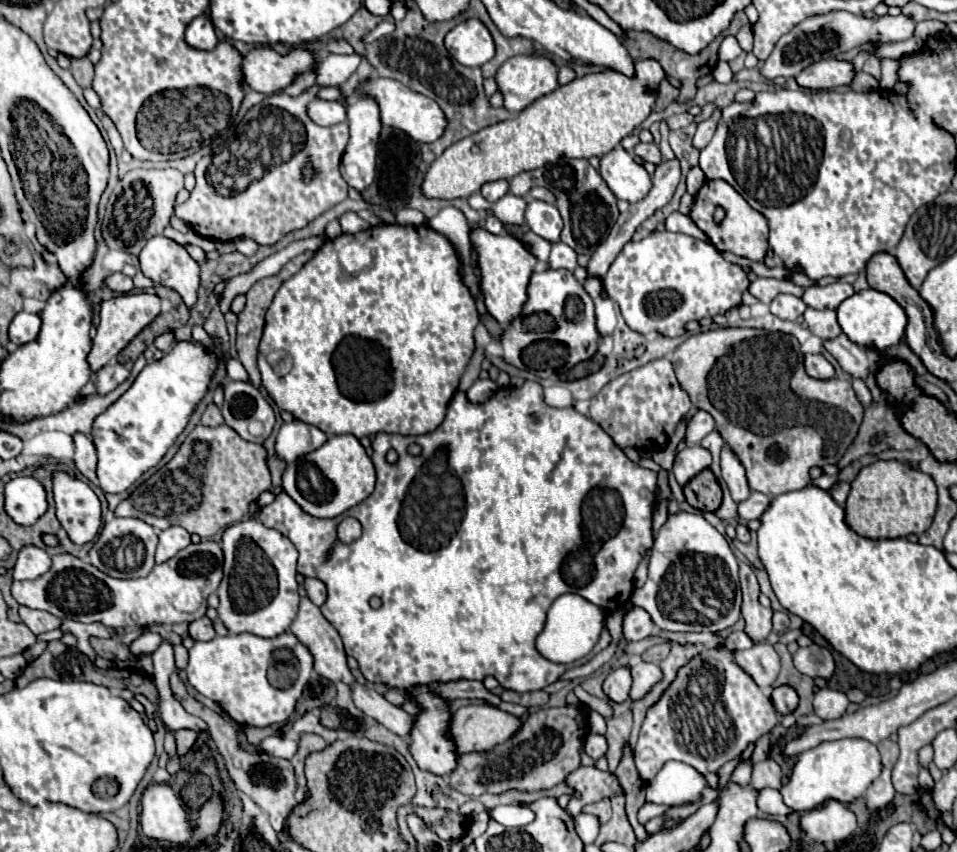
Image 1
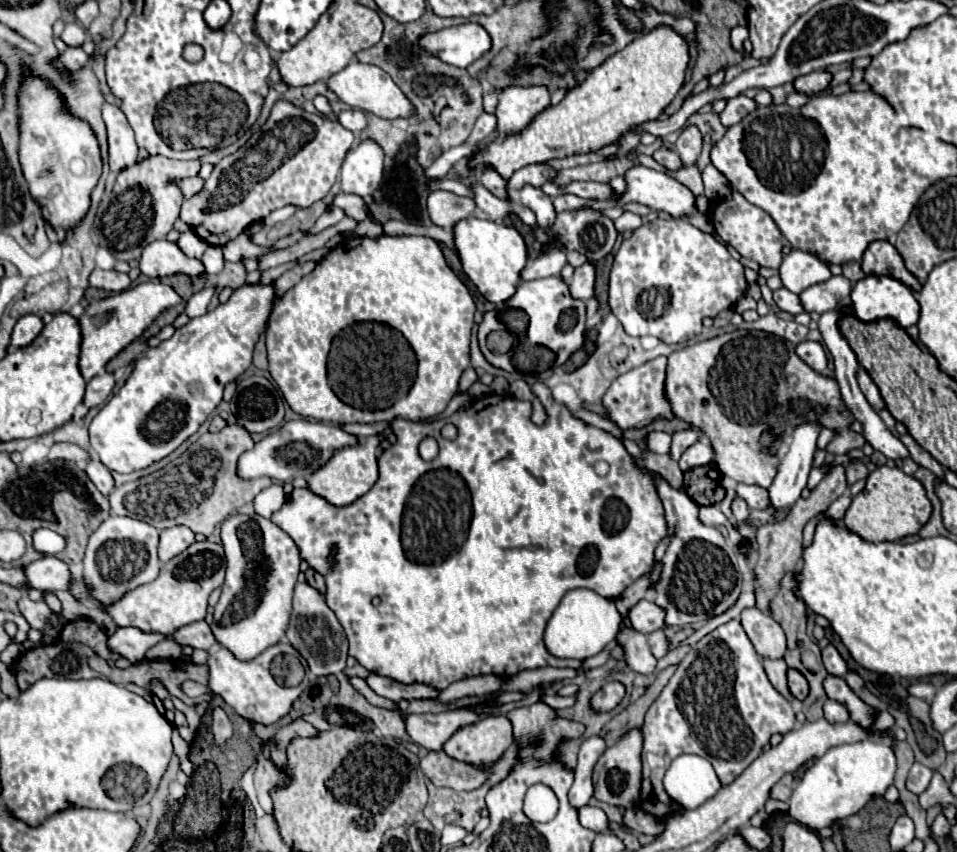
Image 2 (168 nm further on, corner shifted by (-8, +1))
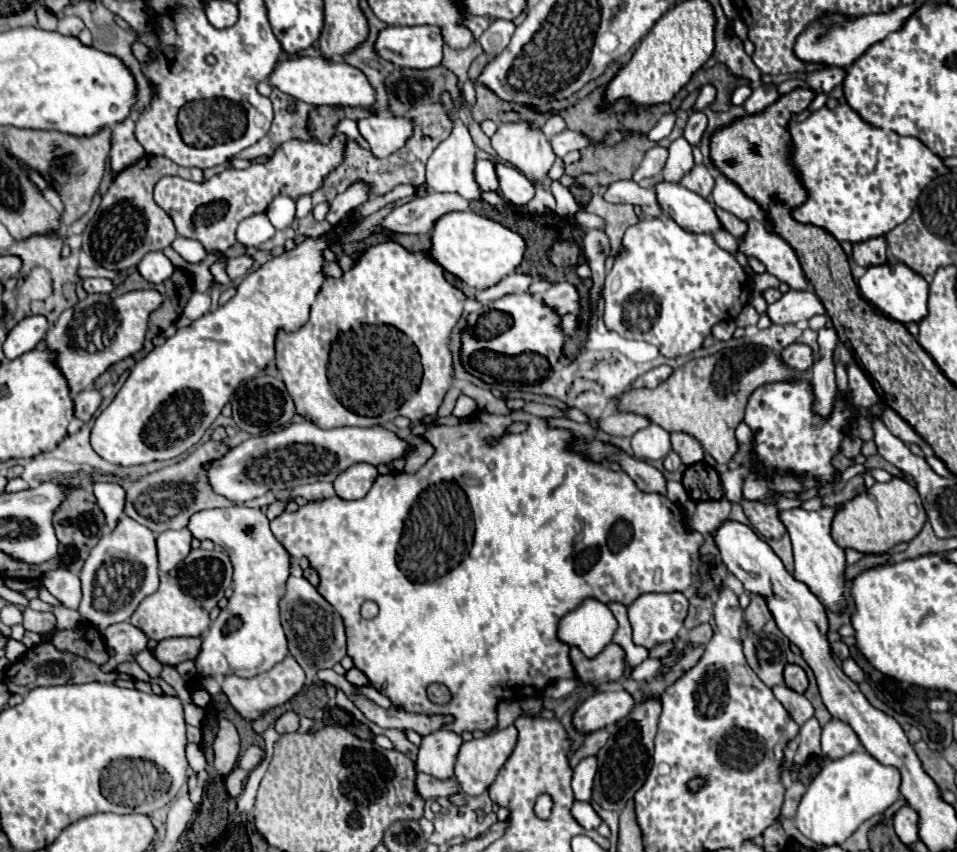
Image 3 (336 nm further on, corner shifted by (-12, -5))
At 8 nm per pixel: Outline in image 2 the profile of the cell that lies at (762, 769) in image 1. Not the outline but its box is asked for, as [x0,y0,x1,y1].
[770,774,792,800]

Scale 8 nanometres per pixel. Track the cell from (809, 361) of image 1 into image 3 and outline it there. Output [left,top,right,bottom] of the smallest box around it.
[780,342,812,372]

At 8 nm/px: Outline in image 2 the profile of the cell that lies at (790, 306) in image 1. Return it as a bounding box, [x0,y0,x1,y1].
[774,288,804,314]

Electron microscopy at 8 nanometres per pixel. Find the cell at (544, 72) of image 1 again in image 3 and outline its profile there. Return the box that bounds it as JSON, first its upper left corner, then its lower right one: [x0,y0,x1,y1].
[492,122,556,186]

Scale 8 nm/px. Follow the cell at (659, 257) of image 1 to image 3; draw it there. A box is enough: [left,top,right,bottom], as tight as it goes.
[604,218,752,358]

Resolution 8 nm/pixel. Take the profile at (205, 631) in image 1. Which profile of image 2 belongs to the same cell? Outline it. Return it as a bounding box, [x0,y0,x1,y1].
[174,620,216,650]

